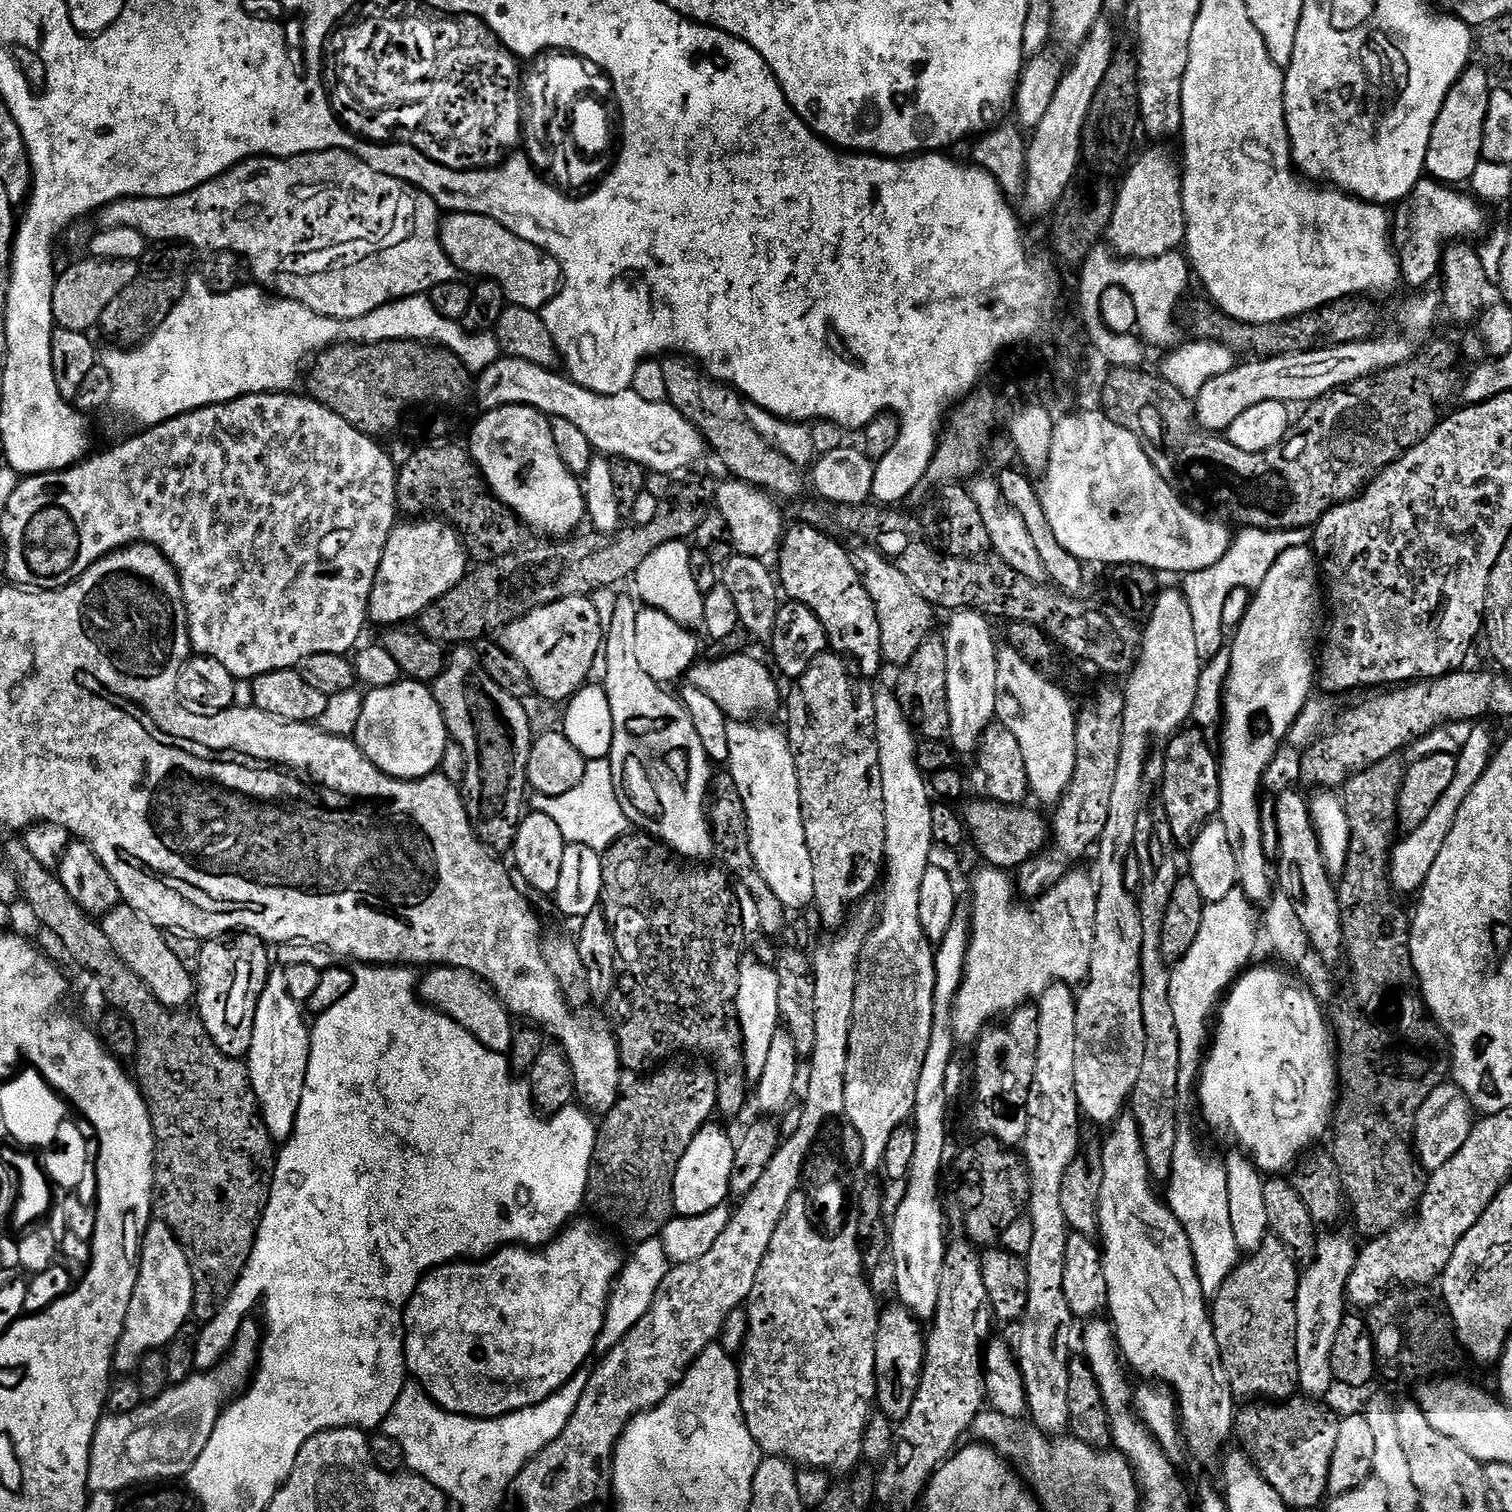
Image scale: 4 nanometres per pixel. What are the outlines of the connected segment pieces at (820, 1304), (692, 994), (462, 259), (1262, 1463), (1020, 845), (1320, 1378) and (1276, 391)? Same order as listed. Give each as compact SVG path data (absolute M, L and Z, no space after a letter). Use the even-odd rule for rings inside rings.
M797 1190L786 1206L786 1214L782 1218L782 1222L778 1222L778 1230L774 1230L774 1238L770 1238L768 1256L762 1258L762 1270L758 1270L756 1288L746 1301L746 1309L748 1308L748 1337L744 1340L744 1357L739 1357L738 1360L740 1369L740 1404L744 1408L744 1422L748 1425L754 1442L759 1446L761 1453L765 1457L779 1458L789 1461L793 1465L803 1466L808 1470L819 1470L825 1474L848 1471L848 1473L851 1473L861 1463L863 1454L862 1438L868 1425L868 1417L873 1415L874 1412L876 1398L876 1335L880 1325L881 1309L879 1307L876 1308L876 1296L872 1293L871 1286L868 1285L867 1279L869 1277L866 1275L864 1268L864 1253L858 1237L844 1236L844 1240L836 1240L836 1244L827 1244L824 1240L816 1240L816 1236L812 1236L812 1232L808 1232L808 1228L811 1225L810 1201L803 1191Z
M623 835L602 853L604 885L600 908L612 927L616 959L622 969L610 997L611 1027L620 1051L620 1063L627 1071L629 1068L640 1072L636 1074L648 1074L659 1069L668 1060L667 1056L675 1052L684 1052L687 1048L716 1048L718 1108L721 1113L736 1116L744 1108L744 1099L750 1096L750 1084L744 1075L740 1025L728 1024L728 1019L731 1021L734 1016L740 961L745 955L744 916L736 905L726 873L677 856L654 836L632 835Z
M453 212L440 221L440 245L452 260L452 264L461 273L469 272L475 278L496 280L502 286L504 299L513 308L530 308L542 310L559 293L562 287L560 263L550 253L543 252L538 246L518 238L506 226L494 222L494 218L474 214L473 212Z
M1293 1398L1283 1402L1252 1402L1241 1407L1236 1413L1235 1435L1240 1435L1243 1451L1249 1460L1256 1466L1256 1471L1290 1507L1316 1508L1325 1503L1329 1495L1328 1475L1330 1462L1334 1458L1334 1450L1338 1446L1338 1430L1340 1420L1332 1412L1319 1408L1319 1403L1308 1398Z
M976 800L966 805L962 809L962 821L970 837L970 844L980 851L985 865L1001 870L1015 870L1022 862L1044 851L1050 840L1050 828L1045 817L1043 820L1029 806L1013 806L992 800Z
M1344 1232L1333 1236L1321 1235L1316 1241L1316 1255L1311 1257L1312 1264L1303 1269L1296 1309L1298 1310L1298 1378L1299 1391L1308 1398L1320 1398L1334 1387L1331 1372L1331 1351L1338 1328L1346 1315L1348 1279L1356 1265L1358 1244Z
M1439 291L1416 294L1404 312L1404 332L1392 332L1389 336L1377 335L1353 344L1336 345L1333 348L1314 349L1312 352L1290 353L1268 359L1249 359L1248 365L1237 363L1226 374L1215 376L1194 398L1194 420L1203 431L1224 434L1234 422L1254 406L1262 402L1278 402L1295 406L1307 400L1316 400L1327 392L1335 393L1349 384L1385 372L1412 359L1422 346L1429 343L1433 335L1432 327L1436 324L1440 312L1442 316L1442 296Z

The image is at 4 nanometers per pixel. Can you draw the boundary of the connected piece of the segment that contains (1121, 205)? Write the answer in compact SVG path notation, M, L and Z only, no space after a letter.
M1152 146L1149 152L1142 153L1140 161L1123 173L1124 181L1119 181L1106 240L1113 253L1121 258L1153 260L1167 252L1177 251L1183 245L1182 168L1177 161L1175 164L1172 160L1164 160L1160 148L1163 147Z

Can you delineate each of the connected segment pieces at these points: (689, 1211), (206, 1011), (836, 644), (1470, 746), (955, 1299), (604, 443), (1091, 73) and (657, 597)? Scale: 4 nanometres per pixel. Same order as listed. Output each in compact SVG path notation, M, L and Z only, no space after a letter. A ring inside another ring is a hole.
M712 1127L701 1129L678 1163L673 1180L673 1206L677 1217L701 1216L721 1207L725 1203L724 1199L729 1199L737 1145L734 1140L732 1144L731 1138L722 1129Z
M225 934L200 946L200 970L194 976L194 1004L208 1037L222 1054L247 1057L254 1038L254 1018L268 981L270 948L251 934Z
M793 523L780 542L778 584L789 601L804 604L822 622L831 651L856 659L864 676L876 676L882 667L875 604L860 579L859 567L848 557L839 539L809 524Z
M1476 728L1468 737L1463 737L1460 745L1460 753L1456 756L1456 773L1450 781L1449 788L1442 793L1442 798L1434 805L1434 810L1426 817L1426 822L1418 826L1418 830L1407 833L1403 838L1395 841L1392 854L1388 858L1388 875L1392 878L1392 887L1397 893L1412 892L1419 893L1423 888L1434 861L1450 835L1450 829L1454 826L1454 818L1458 818L1458 810L1462 810L1462 802L1470 798L1470 790L1478 786L1478 778L1488 769L1494 755L1494 743L1492 736L1484 728Z
M961 1238L947 1245L944 1250L944 1265L938 1286L938 1306L932 1315L930 1327L926 1332L924 1346L924 1369L920 1375L918 1394L910 1414L899 1421L896 1428L896 1448L891 1452L878 1472L875 1481L875 1499L884 1504L908 1504L919 1501L928 1487L933 1472L957 1451L960 1439L969 1435L974 1418L985 1407L986 1389L984 1387L984 1353L989 1343L994 1317L990 1298L986 1294L986 1282L982 1282L982 1259L978 1248L968 1238Z
M504 356L479 373L477 380L480 381L477 384L475 381L474 396L480 399L484 410L525 404L549 418L566 418L566 422L574 422L574 426L586 434L597 453L608 458L632 460L648 472L677 474L706 452L700 431L672 404L646 402L646 398L638 398L631 390L613 396L598 396L573 383L567 375L559 376L558 373L534 362Z
M1107 18L1096 20L1090 34L1075 49L1073 56L1076 57L1061 75L1060 85L1046 109L1046 115L1031 133L1032 145L1026 148L1026 179L1022 197L1030 211L1051 213L1066 186L1077 179L1076 167L1079 169L1082 164L1080 139L1086 126L1086 114L1090 114L1090 102L1094 102L1117 51L1116 32Z
M683 540L666 542L666 546L658 546L642 566L638 566L634 583L640 591L639 599L649 608L657 608L659 612L665 612L674 622L683 624L685 628L692 630L703 625L704 622L704 594L700 593L694 584L693 575L690 574L690 562L688 559L693 549Z

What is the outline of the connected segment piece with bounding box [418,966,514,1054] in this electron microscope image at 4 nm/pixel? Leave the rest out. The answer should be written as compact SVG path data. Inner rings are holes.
M433 967L418 984L418 996L428 1007L436 1009L444 1016L449 1016L462 1030L466 1030L486 1050L510 1053L513 1017L504 1003L499 1000L491 988L476 979L473 972L465 968Z

